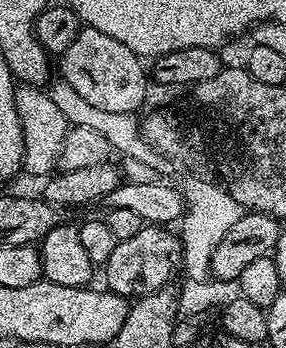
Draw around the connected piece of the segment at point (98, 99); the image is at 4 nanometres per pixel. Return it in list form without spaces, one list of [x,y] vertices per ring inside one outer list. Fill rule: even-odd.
[[[84,27],[76,35],[76,40],[68,46],[68,51],[60,55],[62,61],[61,80],[68,83],[68,87],[73,87],[87,103],[93,103],[95,107],[100,107],[100,111],[124,111],[125,113],[137,114],[138,108],[146,101],[146,77],[148,81],[148,69],[144,66],[143,58],[137,57],[124,43],[119,43],[116,39],[111,39],[109,35],[104,35],[104,31]]]

